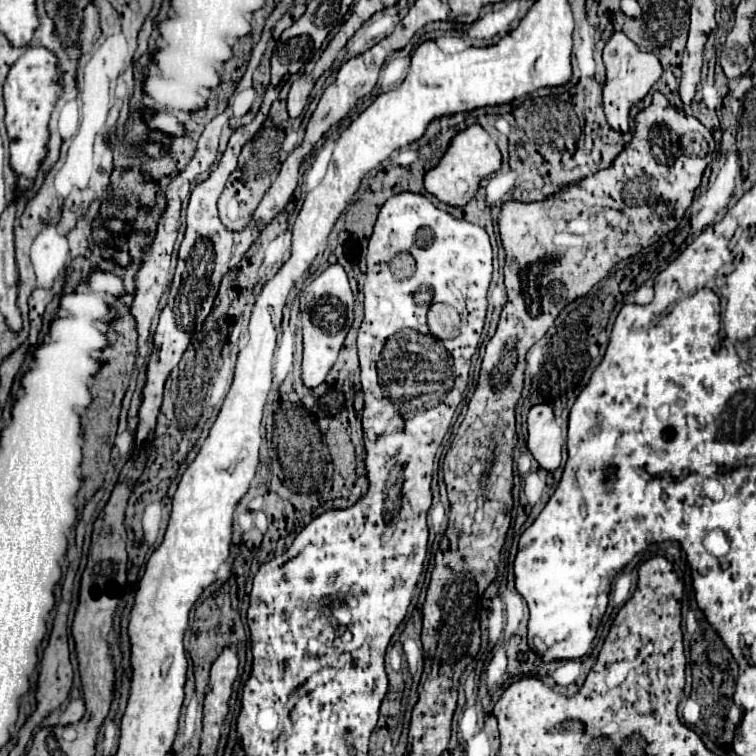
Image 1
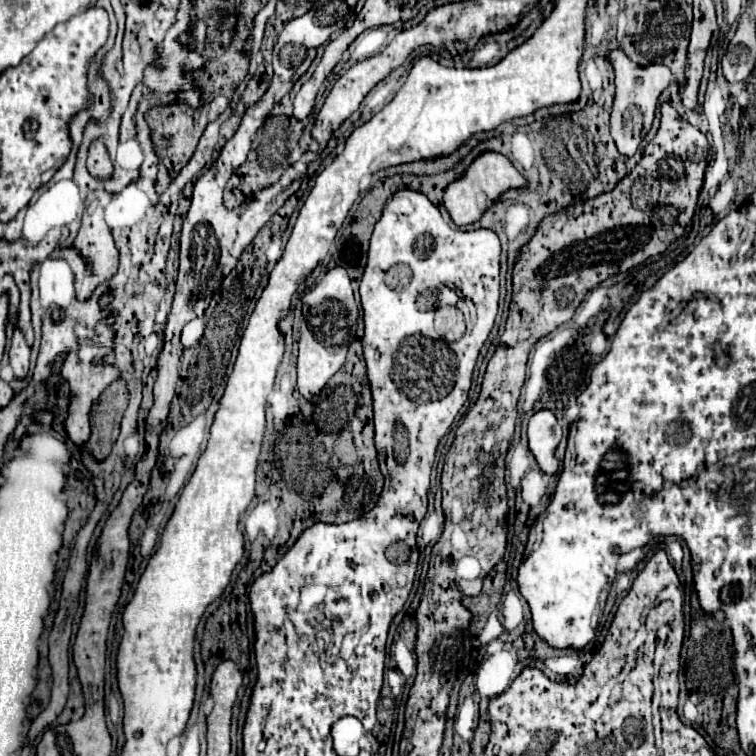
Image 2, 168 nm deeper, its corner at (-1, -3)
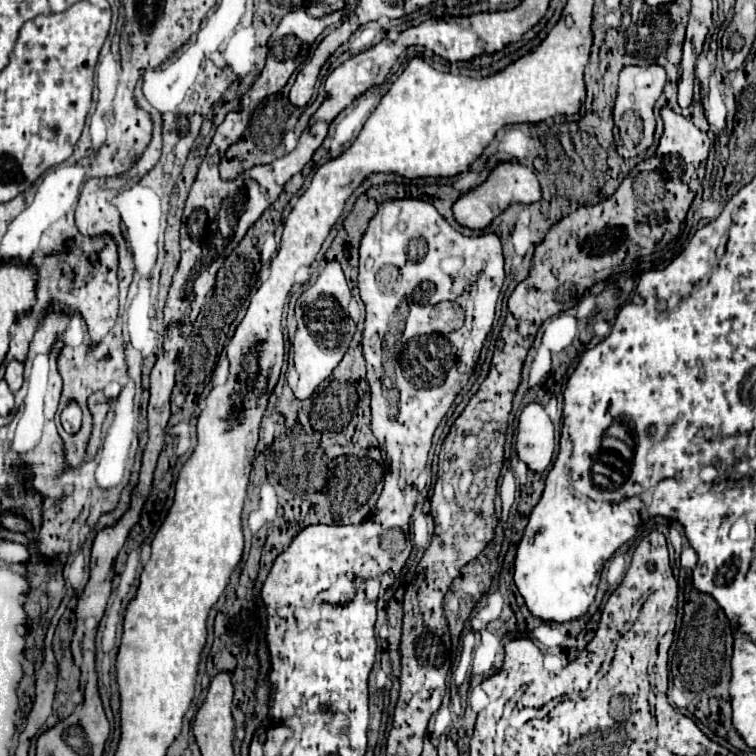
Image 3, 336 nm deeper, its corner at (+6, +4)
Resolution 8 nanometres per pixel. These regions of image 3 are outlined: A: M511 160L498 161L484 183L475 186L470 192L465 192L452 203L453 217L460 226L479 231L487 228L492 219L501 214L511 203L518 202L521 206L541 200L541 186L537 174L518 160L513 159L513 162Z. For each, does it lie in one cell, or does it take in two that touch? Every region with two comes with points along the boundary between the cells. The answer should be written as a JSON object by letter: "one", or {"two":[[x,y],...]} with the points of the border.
{"A":"one"}

